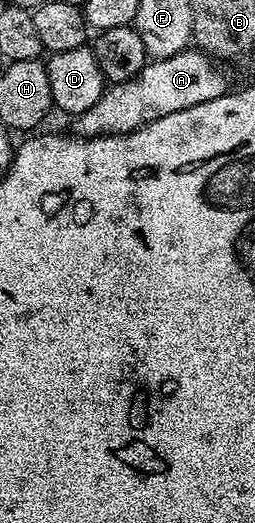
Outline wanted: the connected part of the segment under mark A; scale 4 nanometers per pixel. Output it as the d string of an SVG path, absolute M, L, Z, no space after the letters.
M185 50L170 58L149 59L134 78L126 82L108 84L102 98L75 117L75 135L81 138L90 136L119 136L121 132L133 132L166 114L198 106L207 100L228 95L228 76L213 57L203 50Z

